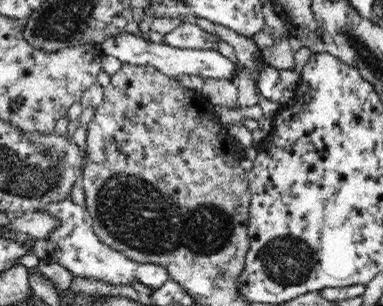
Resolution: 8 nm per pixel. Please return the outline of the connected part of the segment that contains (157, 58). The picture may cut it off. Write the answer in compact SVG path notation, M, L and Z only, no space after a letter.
M126 31L105 39L100 44L100 49L104 55L120 60L122 65L150 67L172 78L180 75L198 75L203 79L226 81L232 80L232 73L235 73L234 63L230 59L227 59L227 57L222 56L218 51L180 49L164 42L154 43L149 38L140 37Z

